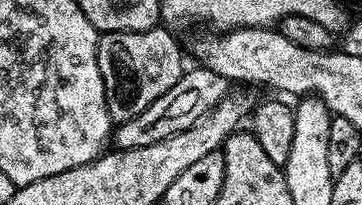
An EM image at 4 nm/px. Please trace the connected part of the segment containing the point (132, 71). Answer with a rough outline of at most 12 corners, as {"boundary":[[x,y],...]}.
{"boundary":[[167,27],[105,32],[98,70],[116,124],[186,71]]}

